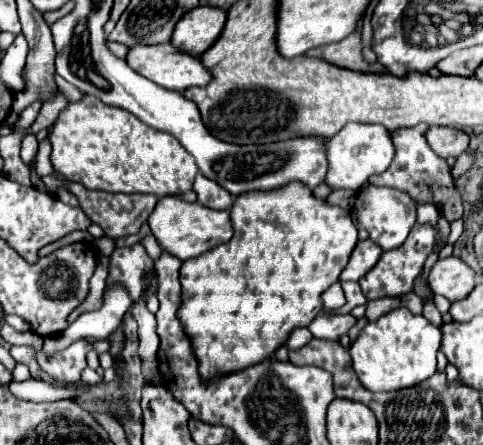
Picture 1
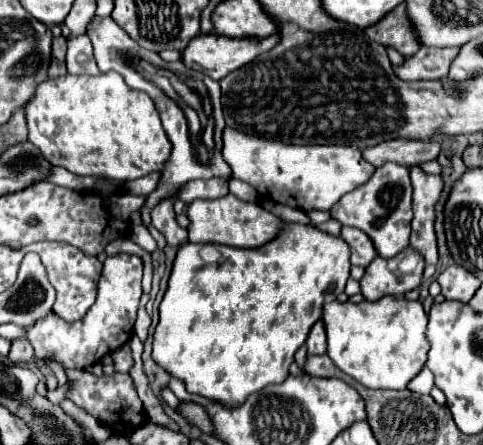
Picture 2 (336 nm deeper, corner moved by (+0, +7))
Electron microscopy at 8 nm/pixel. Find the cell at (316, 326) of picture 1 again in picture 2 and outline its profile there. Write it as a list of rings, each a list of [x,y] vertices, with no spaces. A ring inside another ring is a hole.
[[[317,321],[311,327],[309,339],[307,339],[307,349],[311,355],[323,355],[327,351],[327,337],[325,337],[325,329],[323,329],[323,321]]]

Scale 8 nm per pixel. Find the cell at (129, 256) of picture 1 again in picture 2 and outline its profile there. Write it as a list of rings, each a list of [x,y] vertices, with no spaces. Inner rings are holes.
[[[119,253],[107,257],[99,279],[97,301],[81,321],[67,323],[59,315],[49,313],[47,317],[27,327],[27,339],[33,345],[35,355],[43,359],[47,353],[55,353],[55,357],[59,357],[63,365],[83,369],[91,363],[97,363],[103,355],[125,345],[133,333],[133,325],[137,319],[137,307],[141,299],[141,275],[143,275],[143,261],[137,255]]]

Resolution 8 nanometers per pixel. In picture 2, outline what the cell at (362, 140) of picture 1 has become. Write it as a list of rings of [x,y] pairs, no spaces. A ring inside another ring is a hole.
[[[225,127],[221,155],[231,167],[231,177],[249,183],[259,195],[273,199],[305,213],[319,209],[329,211],[345,193],[361,187],[371,173],[373,165],[363,161],[359,149],[341,145],[283,145]]]

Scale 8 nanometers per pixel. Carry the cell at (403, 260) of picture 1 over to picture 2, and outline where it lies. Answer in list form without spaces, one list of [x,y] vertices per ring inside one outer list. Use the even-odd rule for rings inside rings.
[[[409,247],[391,259],[375,257],[361,277],[361,293],[367,301],[377,301],[385,295],[403,295],[421,285],[423,267],[423,257]]]

